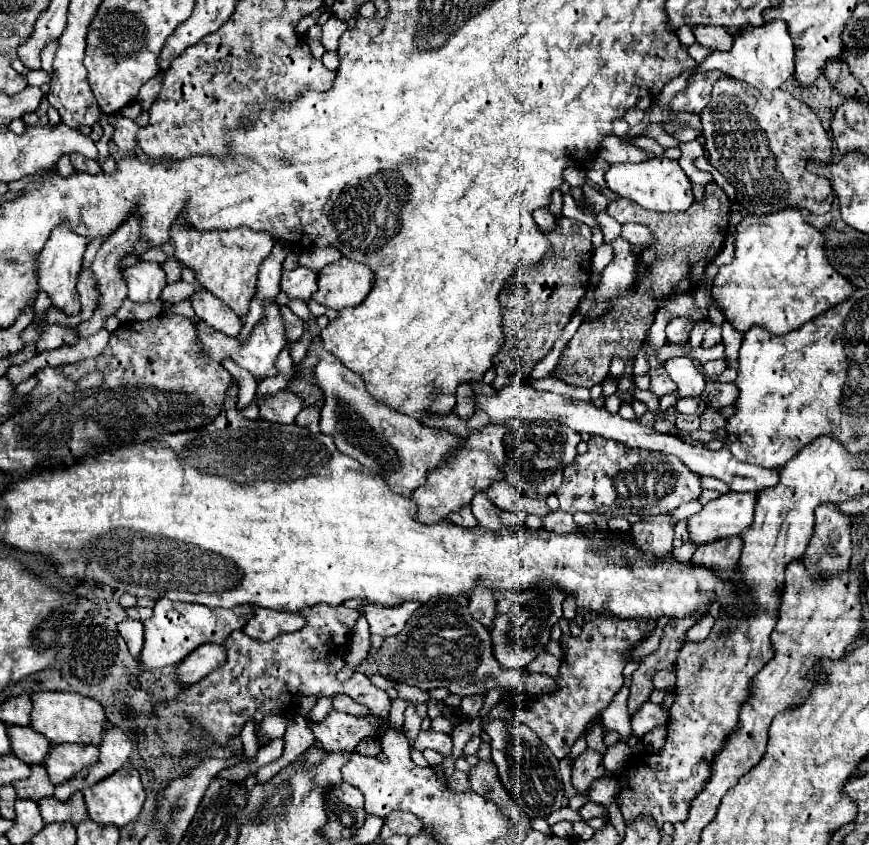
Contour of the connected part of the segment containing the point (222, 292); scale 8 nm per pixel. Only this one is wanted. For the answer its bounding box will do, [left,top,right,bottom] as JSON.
[170,211,274,316]

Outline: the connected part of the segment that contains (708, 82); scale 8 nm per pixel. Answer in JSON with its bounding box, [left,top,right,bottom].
[672,71,722,114]

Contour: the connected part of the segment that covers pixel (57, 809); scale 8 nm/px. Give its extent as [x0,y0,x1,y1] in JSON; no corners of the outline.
[38,792,88,826]

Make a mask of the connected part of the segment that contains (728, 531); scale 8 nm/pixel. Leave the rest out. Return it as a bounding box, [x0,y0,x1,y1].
[686,492,756,546]

